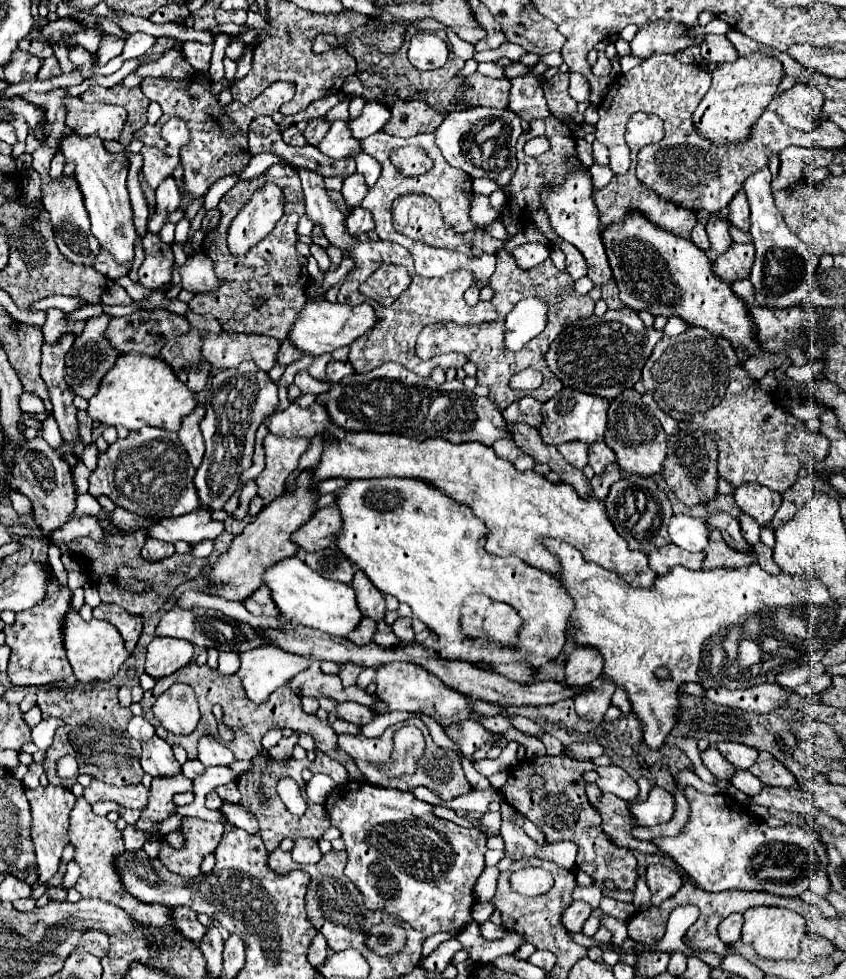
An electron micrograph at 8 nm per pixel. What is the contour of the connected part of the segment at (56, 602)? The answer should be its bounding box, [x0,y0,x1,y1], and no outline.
[5,580,77,686]

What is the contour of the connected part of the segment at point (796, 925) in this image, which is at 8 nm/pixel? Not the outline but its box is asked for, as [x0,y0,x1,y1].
[741,906,807,960]

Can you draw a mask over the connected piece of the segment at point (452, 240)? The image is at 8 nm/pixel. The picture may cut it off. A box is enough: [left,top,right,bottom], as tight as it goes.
[393,194,501,256]

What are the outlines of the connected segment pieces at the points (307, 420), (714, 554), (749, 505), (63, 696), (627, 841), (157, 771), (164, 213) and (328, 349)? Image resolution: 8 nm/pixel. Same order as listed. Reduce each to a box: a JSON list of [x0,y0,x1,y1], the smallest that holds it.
[[265,402,657,588],[703,530,755,568],[733,482,781,526],[37,686,143,786],[599,794,669,858],[141,736,182,776],[149,176,181,232],[289,300,377,356]]

